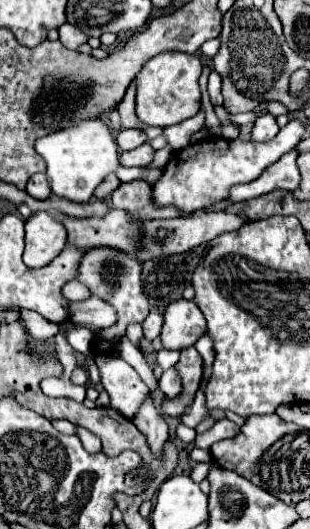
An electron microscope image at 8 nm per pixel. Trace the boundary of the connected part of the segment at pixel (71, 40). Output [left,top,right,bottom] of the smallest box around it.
[59,23,87,51]

